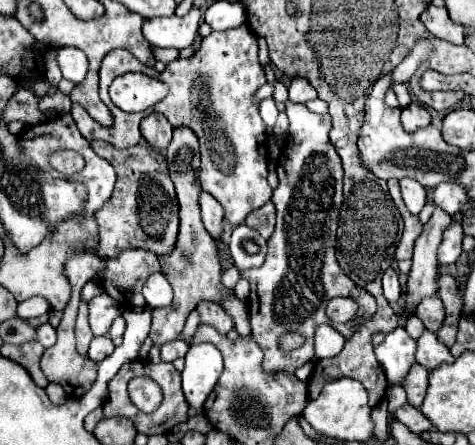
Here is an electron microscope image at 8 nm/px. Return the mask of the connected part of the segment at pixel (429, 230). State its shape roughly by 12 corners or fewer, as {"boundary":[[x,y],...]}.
{"boundary":[[434,209],[416,241],[406,283],[406,309],[414,315],[438,291],[436,251],[452,217]]}

